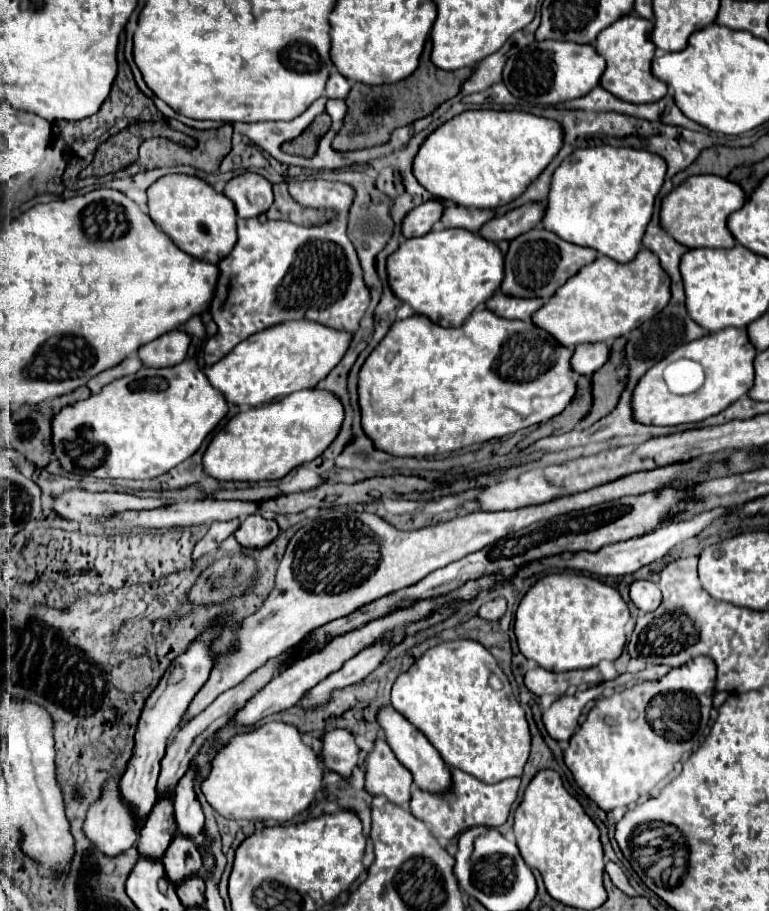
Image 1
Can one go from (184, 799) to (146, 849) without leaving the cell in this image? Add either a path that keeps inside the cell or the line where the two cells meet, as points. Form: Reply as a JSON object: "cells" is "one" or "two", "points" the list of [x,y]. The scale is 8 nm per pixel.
{"cells":"two","points":[[173,800],[174,819],[175,822],[177,822],[178,833]]}

